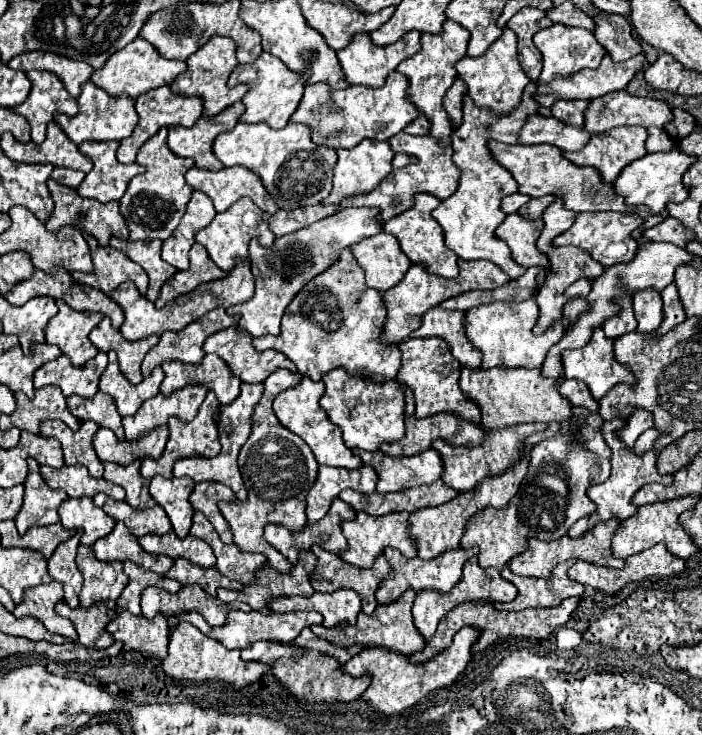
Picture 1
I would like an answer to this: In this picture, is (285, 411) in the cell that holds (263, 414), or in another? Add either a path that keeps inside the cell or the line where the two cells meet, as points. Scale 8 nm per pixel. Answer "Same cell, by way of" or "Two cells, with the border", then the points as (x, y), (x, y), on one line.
Two cells, with the border (301, 376), (300, 385), (280, 393), (274, 401), (273, 408), (276, 417), (284, 424), (284, 427), (299, 435), (308, 444)

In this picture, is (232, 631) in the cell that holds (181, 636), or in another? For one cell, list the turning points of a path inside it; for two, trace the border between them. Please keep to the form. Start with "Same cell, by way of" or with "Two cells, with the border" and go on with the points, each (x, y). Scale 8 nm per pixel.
Two cells, with the border (179, 620), (191, 623), (194, 627), (200, 629), (204, 635), (218, 640), (226, 649), (241, 650)

